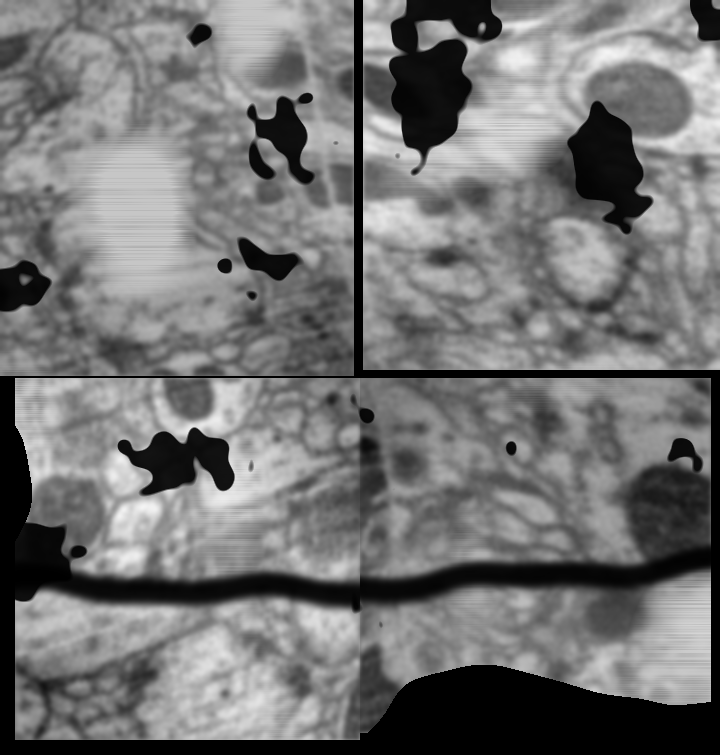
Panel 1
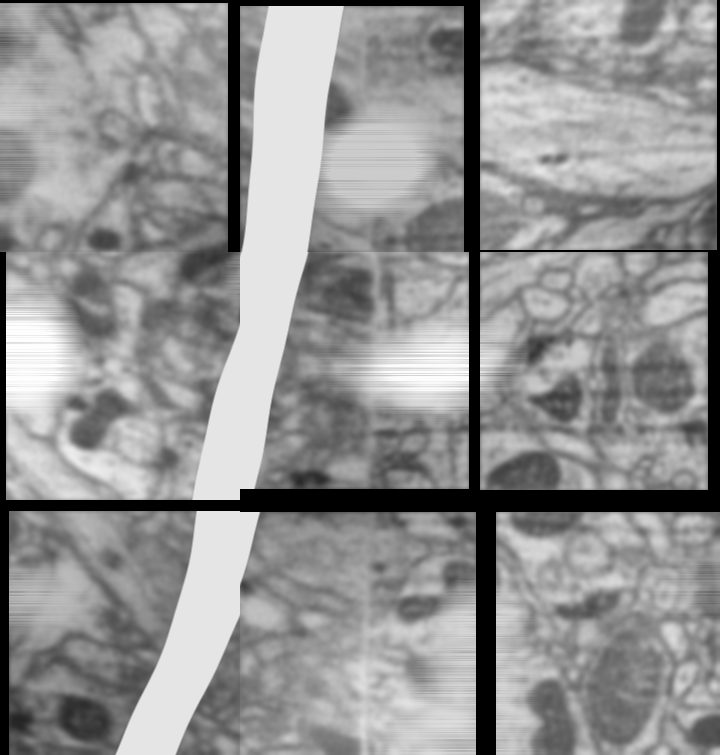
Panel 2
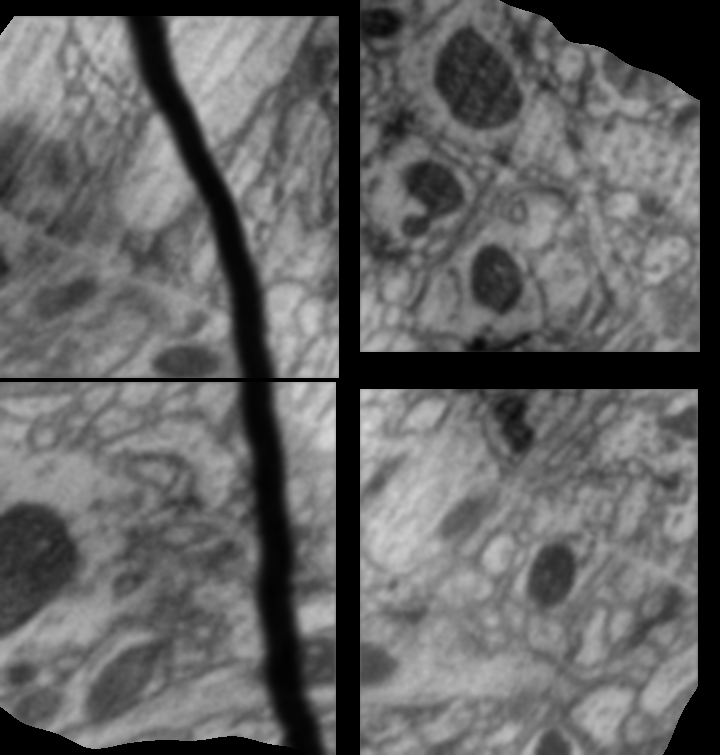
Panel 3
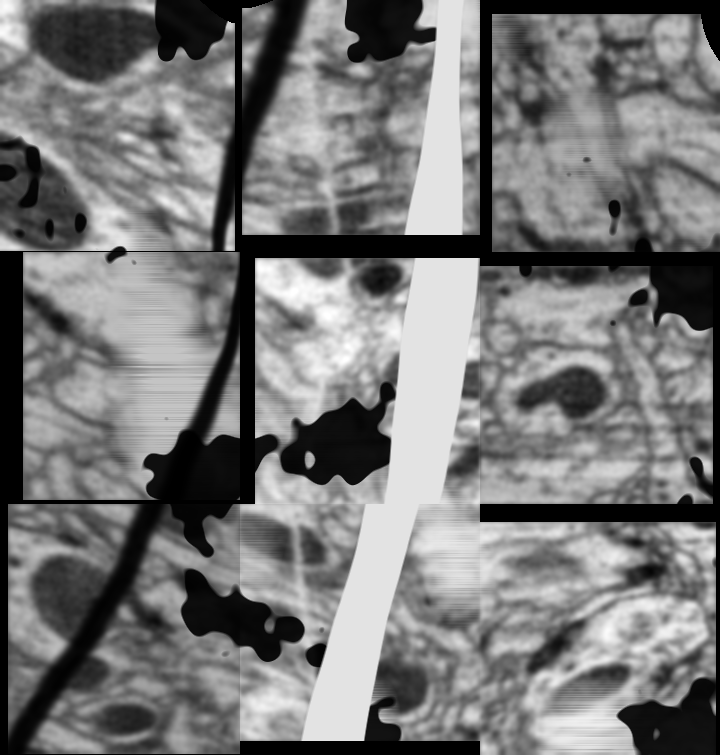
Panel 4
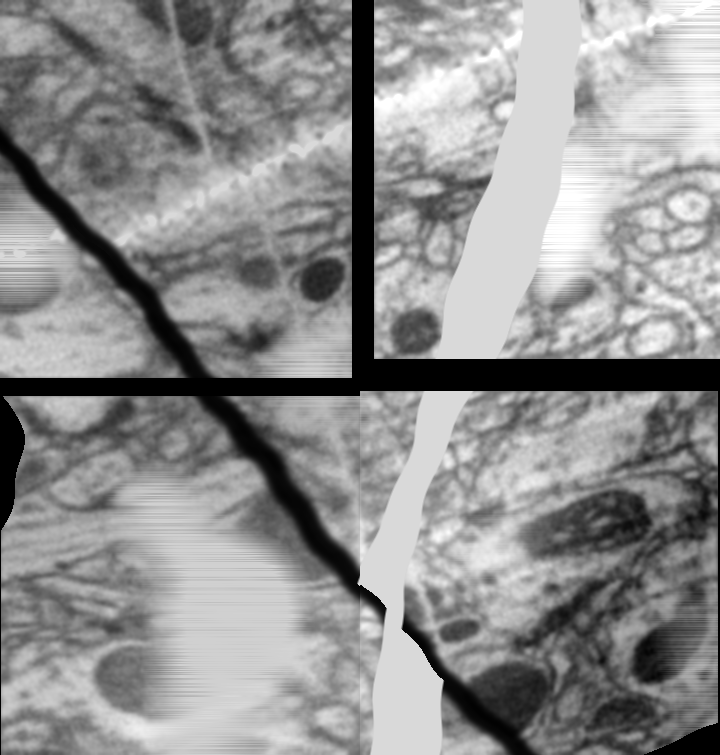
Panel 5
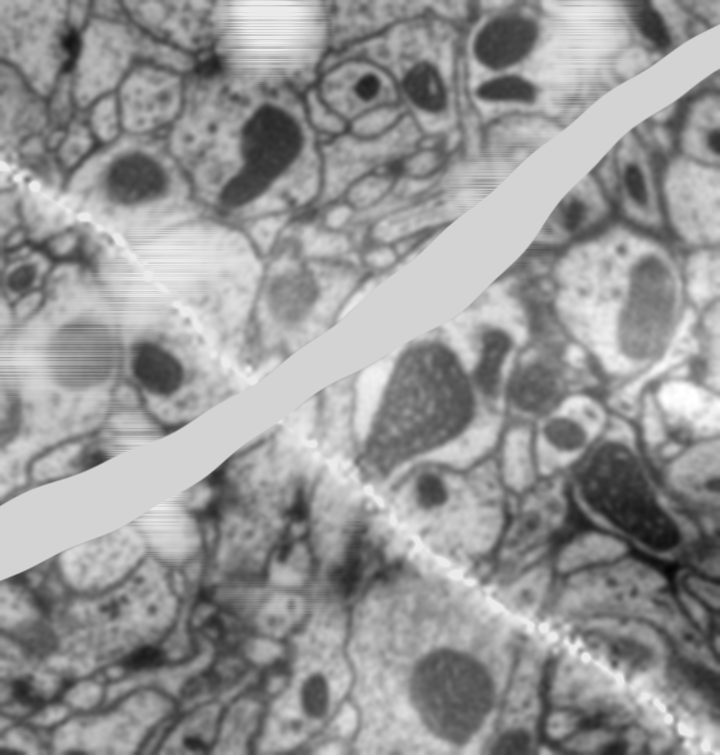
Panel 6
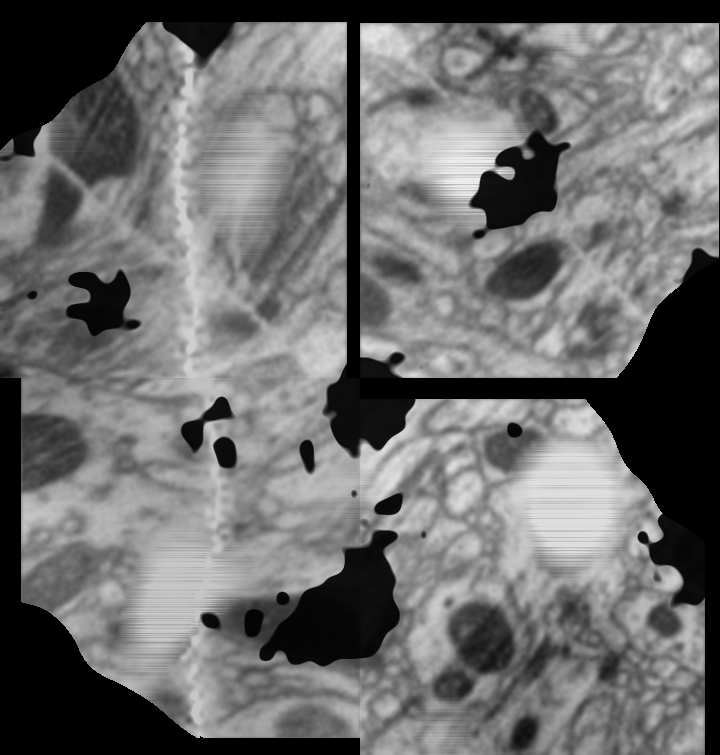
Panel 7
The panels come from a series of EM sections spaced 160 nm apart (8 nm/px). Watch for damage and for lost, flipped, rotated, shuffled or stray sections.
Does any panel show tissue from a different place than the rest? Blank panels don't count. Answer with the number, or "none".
6

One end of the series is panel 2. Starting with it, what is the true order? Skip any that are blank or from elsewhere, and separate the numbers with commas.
2, 3, 7, 1, 4, 5

